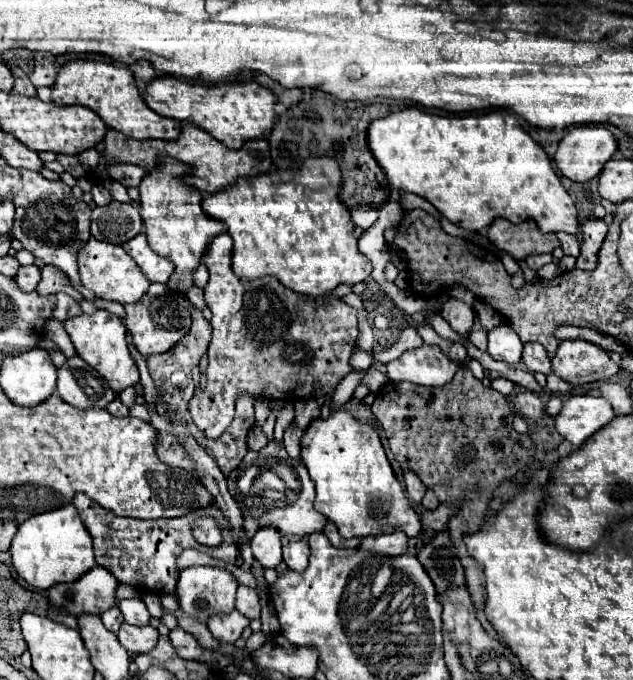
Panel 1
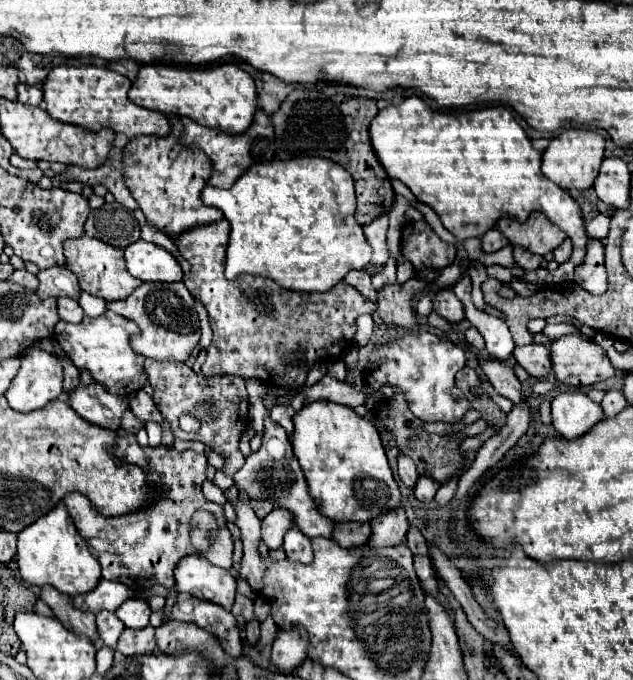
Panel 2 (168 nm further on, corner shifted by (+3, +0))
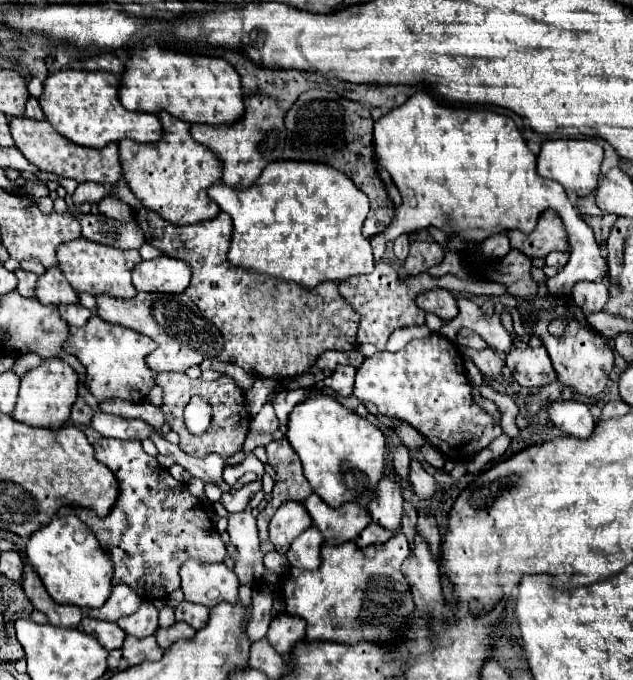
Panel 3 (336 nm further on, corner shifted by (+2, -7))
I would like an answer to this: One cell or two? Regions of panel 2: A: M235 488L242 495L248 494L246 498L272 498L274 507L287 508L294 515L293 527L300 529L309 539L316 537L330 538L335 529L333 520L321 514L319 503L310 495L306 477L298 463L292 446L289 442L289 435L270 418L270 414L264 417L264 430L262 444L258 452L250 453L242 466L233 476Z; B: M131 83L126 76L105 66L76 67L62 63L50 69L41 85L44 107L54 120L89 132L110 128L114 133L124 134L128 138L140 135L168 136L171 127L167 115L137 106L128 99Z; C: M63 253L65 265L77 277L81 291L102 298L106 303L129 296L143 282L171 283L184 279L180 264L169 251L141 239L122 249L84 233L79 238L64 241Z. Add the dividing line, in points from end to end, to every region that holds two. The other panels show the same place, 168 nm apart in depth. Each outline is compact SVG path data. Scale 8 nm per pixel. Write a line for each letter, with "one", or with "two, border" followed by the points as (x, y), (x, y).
A: one
B: one
C: two, border (124, 249), (124, 261), (127, 271), (142, 283)

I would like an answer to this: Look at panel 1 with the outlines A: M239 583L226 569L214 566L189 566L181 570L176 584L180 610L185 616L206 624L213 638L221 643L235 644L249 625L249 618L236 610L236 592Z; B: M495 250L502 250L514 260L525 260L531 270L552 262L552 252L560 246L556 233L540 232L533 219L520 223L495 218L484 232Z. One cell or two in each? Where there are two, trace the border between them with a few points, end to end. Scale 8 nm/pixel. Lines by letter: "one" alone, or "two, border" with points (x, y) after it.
A: two, border (235, 609), (228, 613), (214, 614), (205, 623)
B: two, border (551, 253), (534, 253), (524, 259)

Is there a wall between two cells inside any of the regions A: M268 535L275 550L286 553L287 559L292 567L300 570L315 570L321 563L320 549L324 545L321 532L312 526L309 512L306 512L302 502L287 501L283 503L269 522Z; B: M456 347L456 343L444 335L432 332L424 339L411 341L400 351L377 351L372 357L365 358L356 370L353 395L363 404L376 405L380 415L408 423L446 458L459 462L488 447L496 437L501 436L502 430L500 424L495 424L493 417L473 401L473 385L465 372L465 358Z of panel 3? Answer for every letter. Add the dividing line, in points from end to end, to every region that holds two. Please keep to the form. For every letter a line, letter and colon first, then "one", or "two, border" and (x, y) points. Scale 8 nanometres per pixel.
A: two, border (312, 526), (305, 528), (290, 543), (285, 552)
B: one

